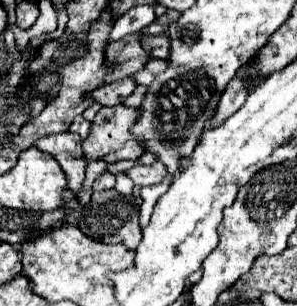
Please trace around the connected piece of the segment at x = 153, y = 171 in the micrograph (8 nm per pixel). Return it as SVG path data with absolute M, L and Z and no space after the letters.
M155 161L153 165L135 165L127 171L127 175L137 185L155 185L155 183L161 183L163 179L167 179L169 171L161 161Z

